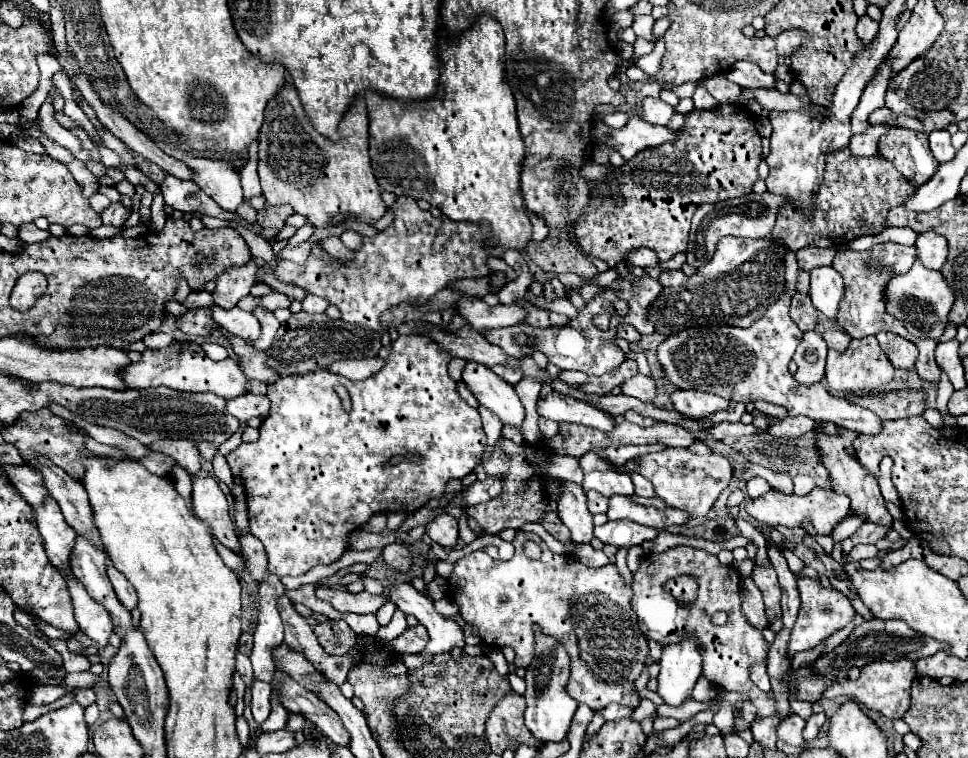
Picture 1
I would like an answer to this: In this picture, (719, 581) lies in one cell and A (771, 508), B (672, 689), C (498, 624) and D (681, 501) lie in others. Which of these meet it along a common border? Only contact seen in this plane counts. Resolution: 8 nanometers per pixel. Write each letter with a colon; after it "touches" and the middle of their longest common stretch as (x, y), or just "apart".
A: apart
B: touches (697, 648)
C: touches (636, 615)
D: apart

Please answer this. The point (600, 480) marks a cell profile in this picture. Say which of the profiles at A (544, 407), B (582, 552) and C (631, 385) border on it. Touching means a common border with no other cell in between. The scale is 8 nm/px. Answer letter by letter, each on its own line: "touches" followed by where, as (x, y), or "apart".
A: apart
B: apart
C: apart

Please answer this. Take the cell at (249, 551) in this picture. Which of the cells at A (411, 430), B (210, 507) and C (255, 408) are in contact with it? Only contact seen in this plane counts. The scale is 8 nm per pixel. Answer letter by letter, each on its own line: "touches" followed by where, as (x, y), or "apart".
A: touches (263, 547)
B: touches (239, 542)
C: apart

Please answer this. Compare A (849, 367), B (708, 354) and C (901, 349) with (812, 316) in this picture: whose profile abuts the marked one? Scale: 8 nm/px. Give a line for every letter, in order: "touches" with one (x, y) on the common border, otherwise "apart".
A: apart
B: touches (792, 318)
C: apart

